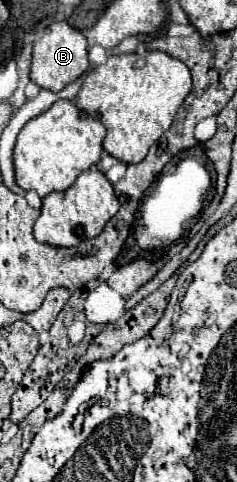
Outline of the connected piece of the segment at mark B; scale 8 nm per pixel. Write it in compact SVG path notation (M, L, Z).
M67 21L55 22L49 25L33 45L31 57L31 81L47 91L61 91L77 77L81 77L89 69L87 59L87 39L81 31L67 25Z

